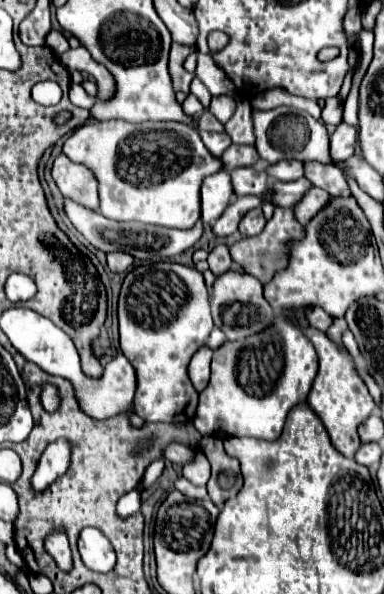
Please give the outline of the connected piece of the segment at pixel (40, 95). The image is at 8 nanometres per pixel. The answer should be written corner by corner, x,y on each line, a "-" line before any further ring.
43,81
33,87
33,99
39,105
57,105
61,101
61,89
55,81

